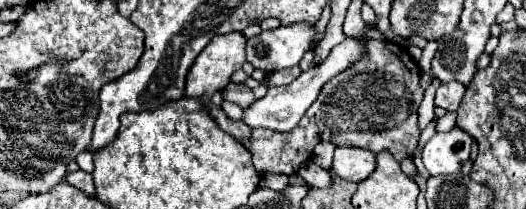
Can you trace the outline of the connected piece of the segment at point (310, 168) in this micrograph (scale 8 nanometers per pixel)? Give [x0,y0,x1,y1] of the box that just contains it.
[297,160,333,188]

